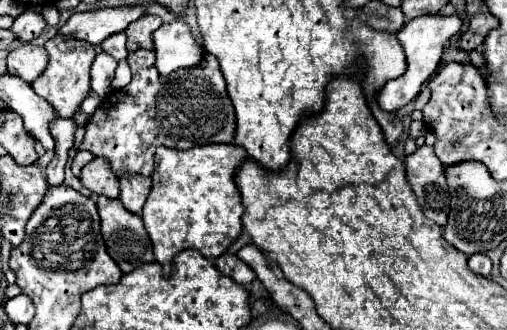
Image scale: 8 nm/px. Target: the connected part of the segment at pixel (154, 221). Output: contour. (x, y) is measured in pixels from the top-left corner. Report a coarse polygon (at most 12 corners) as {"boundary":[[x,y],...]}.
{"boundary":[[238,144],[156,150],[142,220],[166,278],[178,252],[238,240]]}

